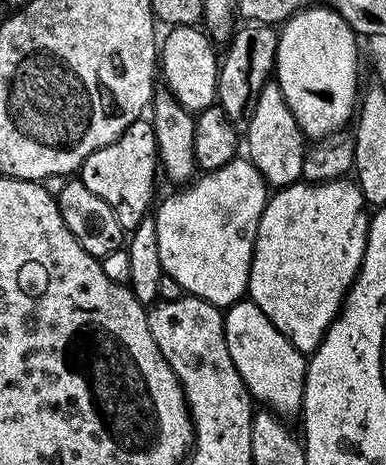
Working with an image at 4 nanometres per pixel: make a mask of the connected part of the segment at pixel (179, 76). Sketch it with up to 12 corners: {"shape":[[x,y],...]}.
{"shape":[[198,25],[172,26],[157,66],[190,112],[216,105],[220,59]]}

